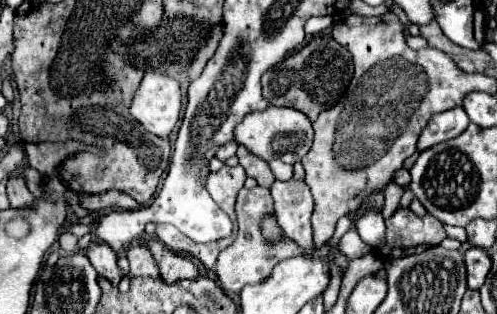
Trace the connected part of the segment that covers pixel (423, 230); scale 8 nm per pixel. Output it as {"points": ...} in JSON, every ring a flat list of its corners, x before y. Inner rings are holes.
{"points":[[397,209,393,217,385,219,385,225,387,241,385,247,377,251,381,259,413,255,415,247,433,247,447,237,439,219,435,219,433,215,417,217,411,209]]}

